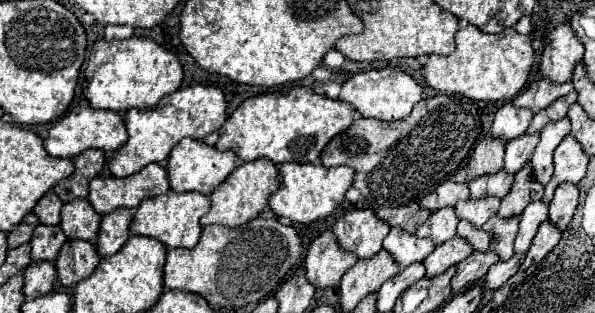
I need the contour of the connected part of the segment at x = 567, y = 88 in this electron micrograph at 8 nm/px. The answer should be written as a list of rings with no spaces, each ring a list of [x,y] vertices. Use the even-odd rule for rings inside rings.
[[[540,78],[540,80],[530,82],[530,86],[522,94],[518,94],[512,100],[512,104],[516,108],[528,108],[528,110],[536,112],[536,110],[544,110],[544,106],[550,106],[552,102],[556,102],[556,98],[562,98],[562,96],[570,94],[572,90],[574,90],[572,82],[552,84],[550,80]]]

